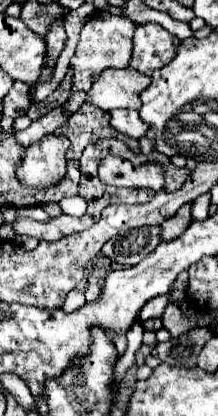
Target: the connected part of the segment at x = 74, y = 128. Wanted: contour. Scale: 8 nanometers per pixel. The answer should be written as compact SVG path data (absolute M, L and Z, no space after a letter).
M85 102L63 126L61 130L57 130L57 134L65 134L69 140L71 140L71 146L67 150L67 158L69 160L79 160L81 158L81 152L85 150L85 146L89 146L91 142L99 142L103 138L117 138L121 142L125 142L135 154L139 154L139 144L137 140L129 138L129 136L123 136L123 134L117 134L117 130L113 130L113 134L95 134L95 126L99 124L99 118L103 116L103 122L105 122L105 110L99 110L97 106Z

